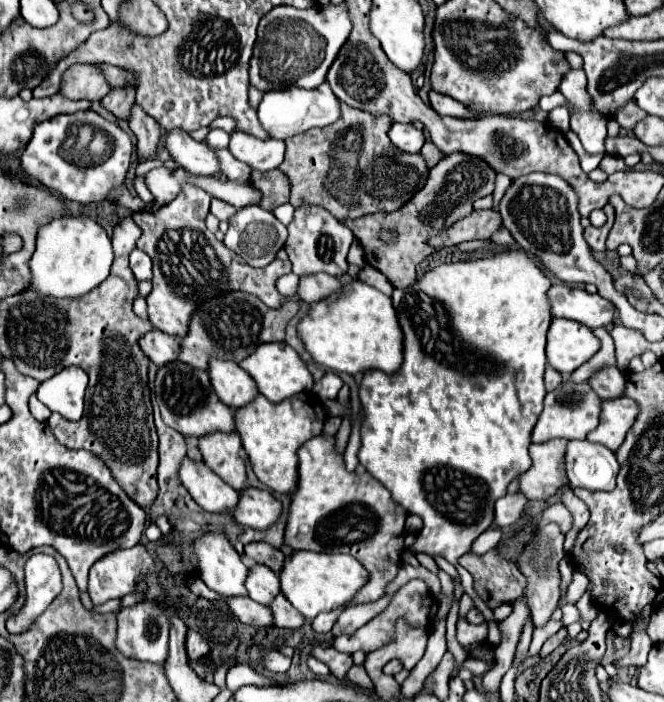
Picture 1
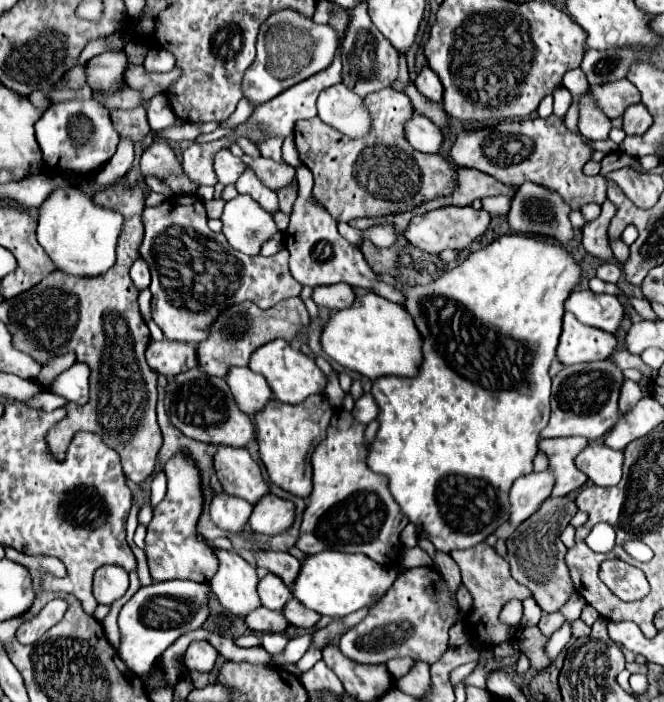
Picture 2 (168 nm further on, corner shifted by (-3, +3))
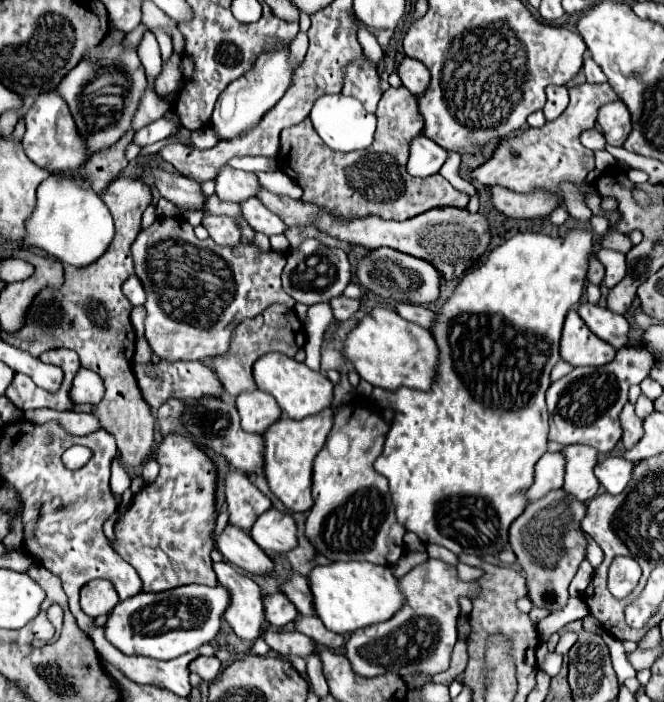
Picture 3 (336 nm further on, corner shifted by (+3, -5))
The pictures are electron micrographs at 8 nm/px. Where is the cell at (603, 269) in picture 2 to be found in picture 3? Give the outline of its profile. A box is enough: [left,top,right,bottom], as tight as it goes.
[600,249,626,289]

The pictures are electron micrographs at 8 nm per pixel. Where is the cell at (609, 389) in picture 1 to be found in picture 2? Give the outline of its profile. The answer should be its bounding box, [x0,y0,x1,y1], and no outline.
[620,379,642,413]

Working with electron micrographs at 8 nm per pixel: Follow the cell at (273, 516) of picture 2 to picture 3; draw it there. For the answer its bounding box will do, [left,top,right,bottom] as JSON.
[250,509,298,555]

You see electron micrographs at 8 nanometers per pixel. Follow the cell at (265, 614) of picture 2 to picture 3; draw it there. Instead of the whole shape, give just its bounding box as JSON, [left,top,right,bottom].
[266,633,316,659]

